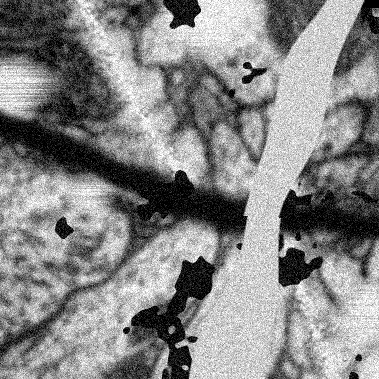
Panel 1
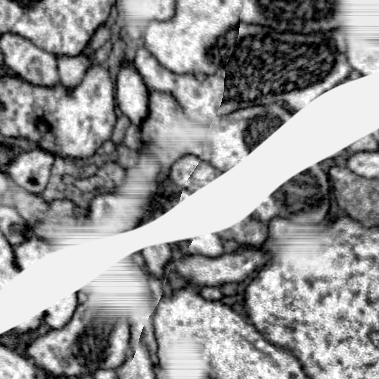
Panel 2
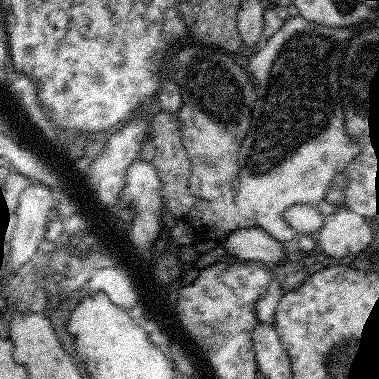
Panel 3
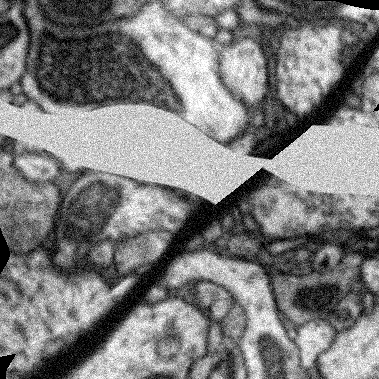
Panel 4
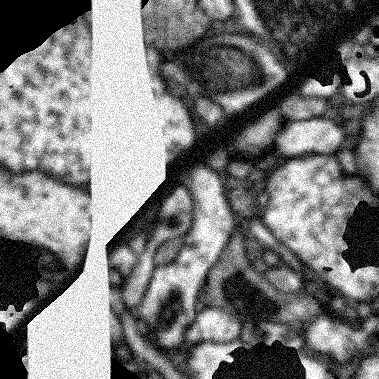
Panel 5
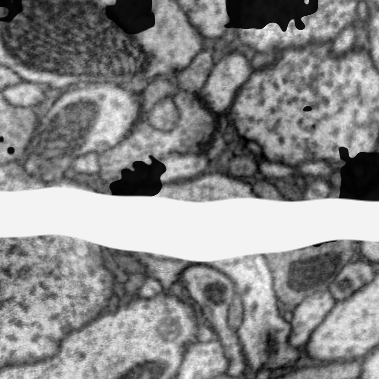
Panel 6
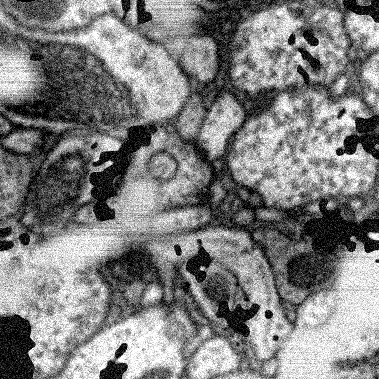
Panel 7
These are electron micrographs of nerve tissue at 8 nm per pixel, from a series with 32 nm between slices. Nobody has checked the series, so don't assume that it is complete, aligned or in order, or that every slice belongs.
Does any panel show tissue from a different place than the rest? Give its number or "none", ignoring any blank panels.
none

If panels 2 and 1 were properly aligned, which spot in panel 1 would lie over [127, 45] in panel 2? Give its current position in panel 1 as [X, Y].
[181, 94]

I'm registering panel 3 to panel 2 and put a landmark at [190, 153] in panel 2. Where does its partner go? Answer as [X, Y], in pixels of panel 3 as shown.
[162, 188]

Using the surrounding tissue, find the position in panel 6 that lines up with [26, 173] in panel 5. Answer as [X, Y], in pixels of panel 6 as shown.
[63, 343]

